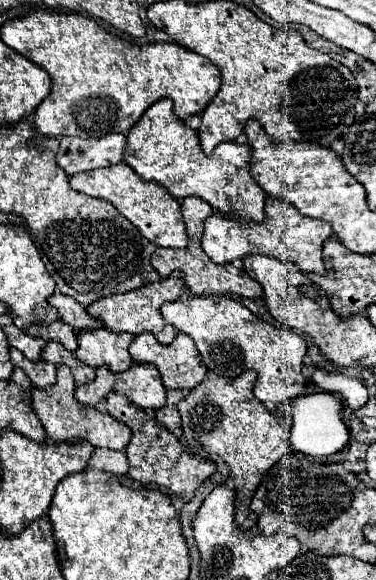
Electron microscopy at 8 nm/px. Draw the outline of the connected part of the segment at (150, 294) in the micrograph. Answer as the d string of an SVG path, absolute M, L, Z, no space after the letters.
M173 271L167 279L161 279L157 283L149 283L149 285L143 285L143 287L137 287L133 291L127 291L127 293L117 293L117 295L109 295L109 297L103 297L99 301L93 301L89 307L87 307L87 313L91 317L97 317L105 323L107 329L111 331L117 331L117 333L131 333L131 335L139 335L143 331L151 331L155 333L155 337L167 345L173 341L175 337L175 327L169 325L167 321L163 321L161 313L159 313L159 307L161 303L165 301L175 301L179 295L181 295L181 289L185 287L185 279L183 279L183 273L181 271Z

